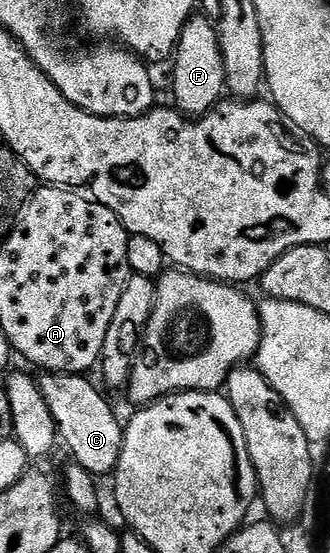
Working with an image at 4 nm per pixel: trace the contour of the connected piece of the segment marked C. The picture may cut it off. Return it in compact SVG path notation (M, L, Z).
M43 373L37 379L44 400L48 400L48 412L58 425L61 445L70 449L70 458L93 476L113 475L122 451L123 419L114 415L110 402L90 383L89 377L80 374Z

